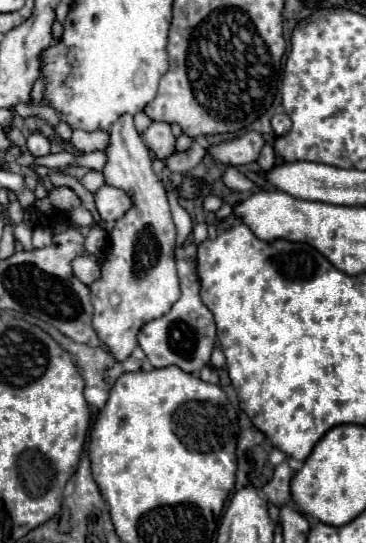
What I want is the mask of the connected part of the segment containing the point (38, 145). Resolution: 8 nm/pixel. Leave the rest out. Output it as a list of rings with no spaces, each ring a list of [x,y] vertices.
[[[29,135],[29,139],[27,139],[27,149],[29,149],[35,157],[45,157],[45,155],[49,155],[51,143],[49,143],[49,139],[45,139],[43,135]]]

